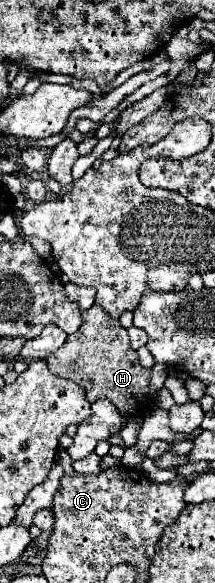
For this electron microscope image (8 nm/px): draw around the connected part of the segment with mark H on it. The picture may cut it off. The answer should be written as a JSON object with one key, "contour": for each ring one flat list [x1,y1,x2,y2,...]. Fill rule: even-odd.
{"contour":[[91,305,89,309,85,309,81,319,81,327,67,337,65,345,47,357,49,369,55,375,81,383,81,387,85,387,87,391,89,401,107,397,119,407,125,417,145,415,147,411,151,411,155,407,155,401,153,397,149,397,147,389,151,369,141,367,137,353,129,347,129,337,121,323,109,317,109,313,99,305]]}

